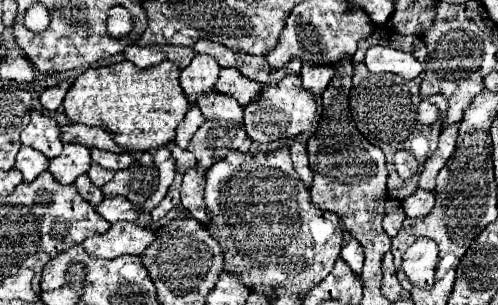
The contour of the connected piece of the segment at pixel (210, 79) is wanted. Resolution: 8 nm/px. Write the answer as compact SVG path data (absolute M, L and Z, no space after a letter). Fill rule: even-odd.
M196 54L192 58L192 62L180 74L180 86L184 88L184 94L190 100L190 104L196 102L198 94L212 90L212 86L216 84L218 72L220 72L220 66L212 56Z

